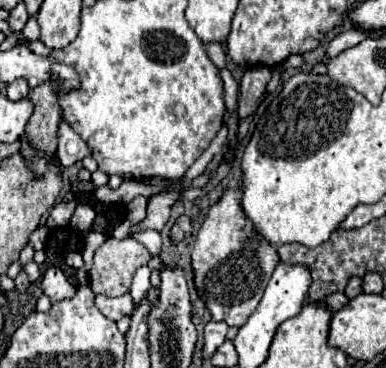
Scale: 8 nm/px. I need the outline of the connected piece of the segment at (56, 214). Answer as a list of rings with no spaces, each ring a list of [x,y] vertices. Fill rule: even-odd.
[[[77,199],[71,200],[67,203],[62,201],[57,204],[50,211],[46,226],[50,229],[66,226],[70,222],[70,218],[72,217],[72,214],[77,205]]]

